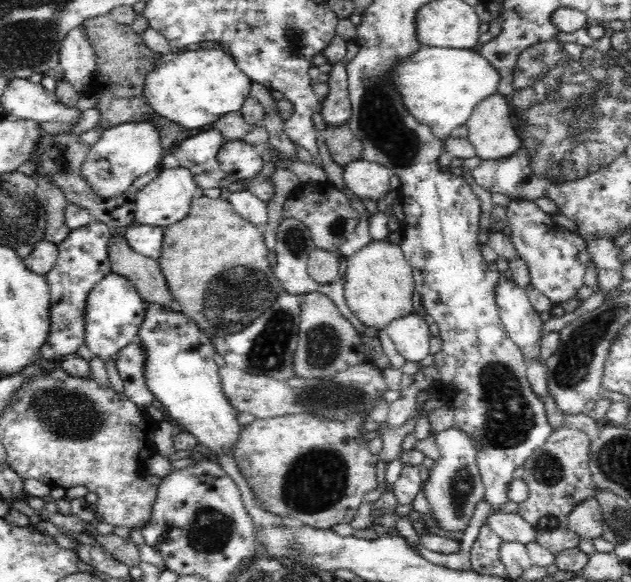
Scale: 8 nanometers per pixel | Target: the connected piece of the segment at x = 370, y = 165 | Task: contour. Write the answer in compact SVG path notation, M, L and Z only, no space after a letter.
M363 158L350 161L343 168L344 184L360 198L362 196L369 198L366 205L371 212L373 212L374 204L378 198L384 196L388 190L391 190L391 176L392 173L389 168Z

